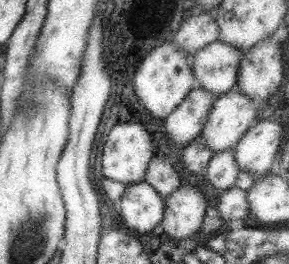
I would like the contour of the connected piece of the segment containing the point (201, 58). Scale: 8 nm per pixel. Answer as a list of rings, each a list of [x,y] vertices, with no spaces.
[[[219,41],[212,42],[191,55],[189,61],[192,77],[198,80],[198,85],[202,86],[205,92],[218,96],[228,93],[236,84],[237,71],[243,54],[244,50],[238,51]]]

